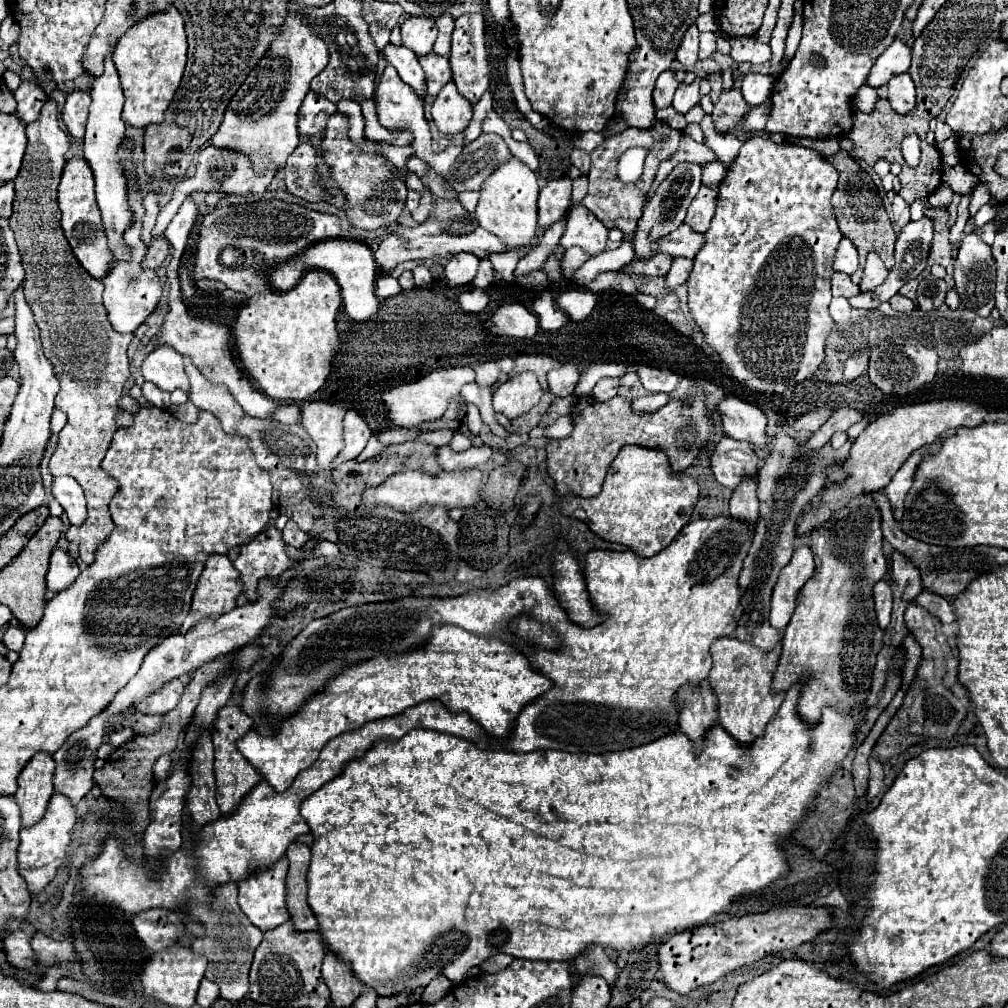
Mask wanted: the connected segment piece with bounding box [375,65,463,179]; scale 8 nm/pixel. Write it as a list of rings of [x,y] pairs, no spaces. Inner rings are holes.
[[[387,65],[385,71],[383,71],[383,79],[379,81],[377,89],[375,89],[375,103],[377,103],[377,117],[379,117],[379,123],[383,127],[387,127],[389,131],[409,131],[413,135],[413,141],[411,141],[411,147],[415,149],[415,155],[423,161],[427,161],[435,173],[445,179],[447,171],[451,169],[451,163],[455,162],[456,156],[459,156],[463,147],[462,146],[449,146],[441,153],[433,153],[431,151],[431,131],[429,131],[429,123],[425,119],[425,113],[423,113],[423,99],[415,93],[415,89],[411,89],[409,85],[405,85],[401,79],[397,79],[397,73],[395,73],[395,67]]]

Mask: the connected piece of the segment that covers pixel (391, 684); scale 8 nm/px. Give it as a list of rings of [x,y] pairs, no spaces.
[[[435,627],[429,645],[397,657],[373,657],[339,673],[297,715],[279,725],[277,735],[261,737],[249,731],[239,739],[239,751],[265,775],[277,791],[285,791],[297,773],[317,761],[325,743],[365,723],[399,715],[421,701],[441,699],[451,711],[467,711],[493,737],[505,739],[521,707],[545,693],[553,683],[531,669],[527,657],[499,639],[477,637],[461,627]]]

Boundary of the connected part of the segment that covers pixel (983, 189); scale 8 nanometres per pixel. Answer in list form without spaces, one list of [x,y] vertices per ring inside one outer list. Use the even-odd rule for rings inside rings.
[[[979,185],[975,191],[973,191],[973,195],[971,195],[971,205],[969,205],[969,215],[973,217],[977,211],[979,211],[979,207],[981,205],[985,205],[989,201],[989,189],[987,189],[987,185]]]

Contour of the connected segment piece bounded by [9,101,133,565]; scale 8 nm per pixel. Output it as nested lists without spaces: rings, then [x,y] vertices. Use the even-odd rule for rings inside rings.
[[[47,101],[41,117],[27,125],[27,153],[21,171],[15,179],[15,203],[9,225],[15,233],[21,263],[25,269],[25,299],[33,311],[35,323],[41,329],[45,357],[51,361],[61,389],[55,397],[55,407],[67,413],[67,425],[59,433],[59,443],[49,459],[53,475],[71,475],[85,491],[87,521],[69,527],[67,541],[77,545],[77,557],[89,565],[95,547],[109,537],[113,521],[109,515],[109,499],[117,491],[117,483],[101,469],[101,459],[117,431],[115,413],[123,383],[129,377],[127,347],[131,333],[117,333],[107,321],[107,311],[101,301],[103,283],[91,277],[73,257],[71,245],[61,229],[61,213],[57,207],[57,187],[65,167],[69,135],[61,127],[55,101]]]

